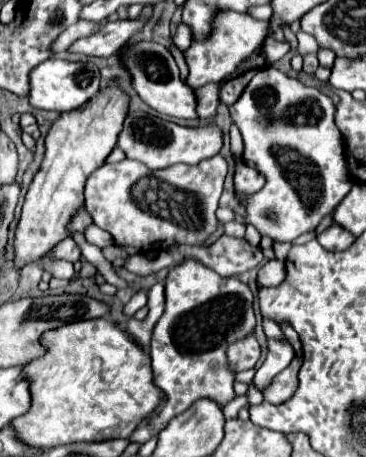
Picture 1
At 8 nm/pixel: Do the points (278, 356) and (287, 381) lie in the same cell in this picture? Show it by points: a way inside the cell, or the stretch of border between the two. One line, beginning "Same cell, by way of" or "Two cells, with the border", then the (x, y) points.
Two cells, with the border (263, 392), (271, 385), (273, 379), (291, 364), (296, 354)

